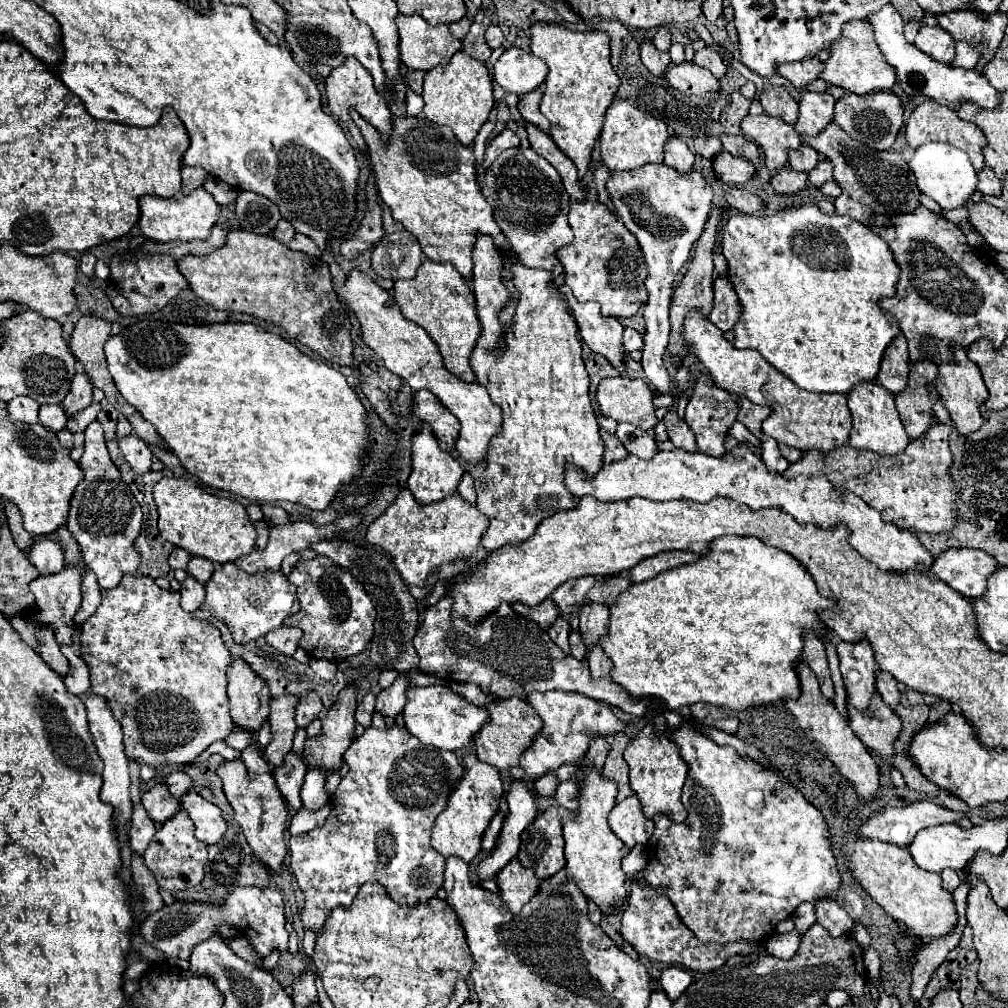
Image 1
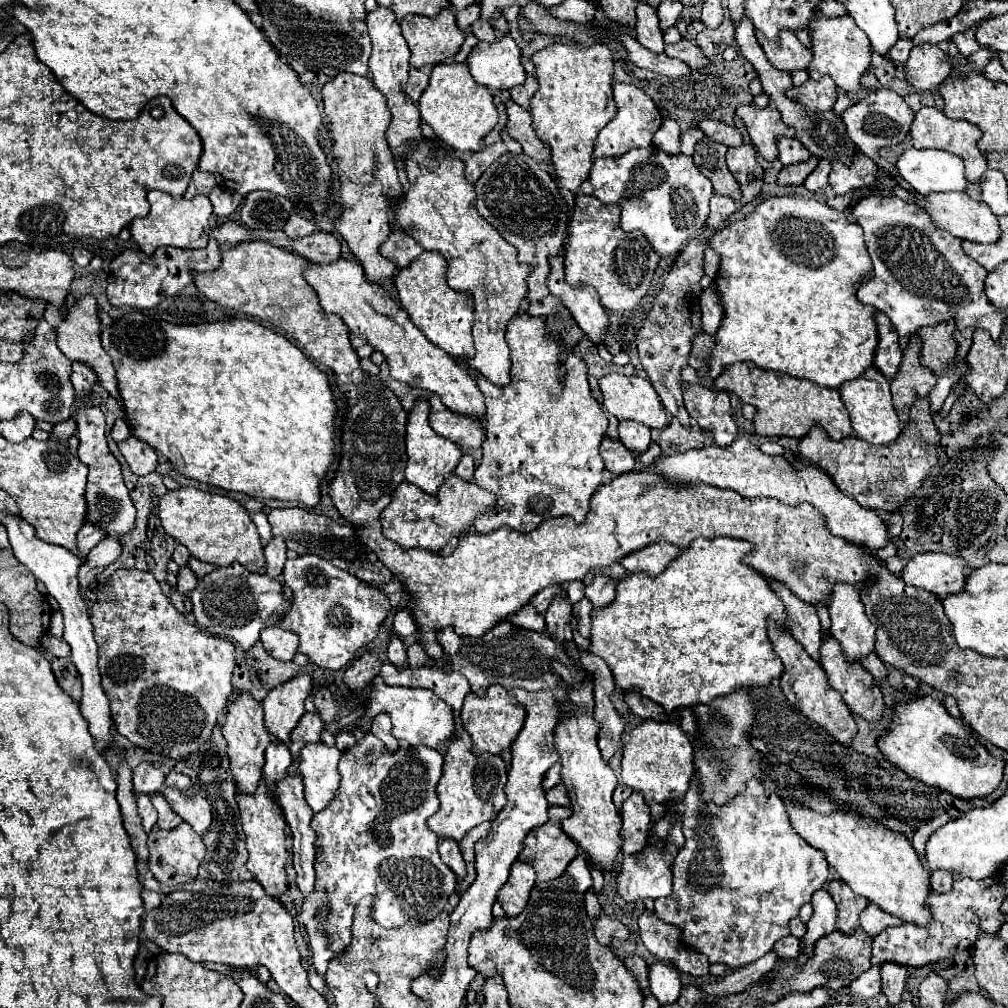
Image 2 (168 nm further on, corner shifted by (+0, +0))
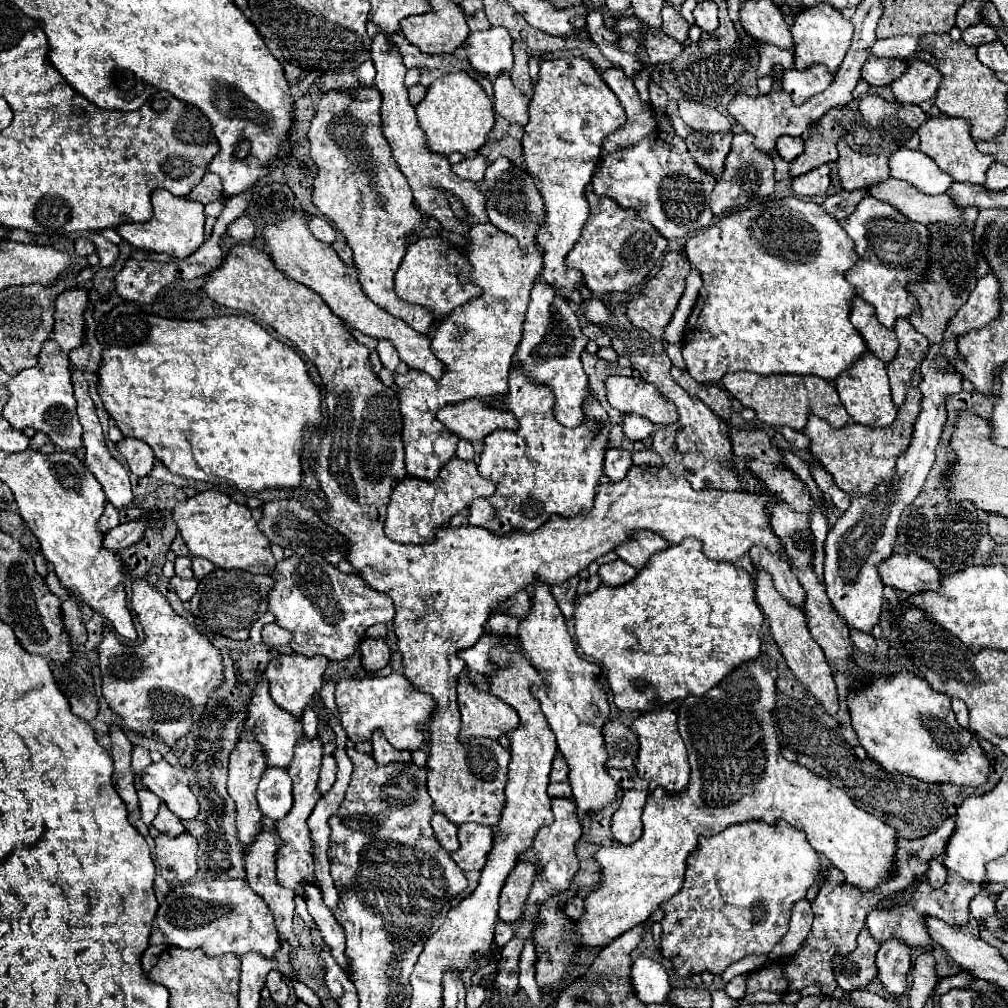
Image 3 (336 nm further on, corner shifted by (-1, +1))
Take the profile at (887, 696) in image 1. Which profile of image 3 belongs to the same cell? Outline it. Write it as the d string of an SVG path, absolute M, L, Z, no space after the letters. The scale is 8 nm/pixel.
M850 631L850 639L852 639L852 643L854 643L860 651L864 651L866 655L874 655L874 651L876 651L876 641L874 641L872 635L864 635L862 631Z

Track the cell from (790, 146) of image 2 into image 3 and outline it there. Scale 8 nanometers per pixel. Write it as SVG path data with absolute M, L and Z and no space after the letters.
M782 135L776 141L776 151L784 161L792 161L796 159L802 151L804 151L804 139L802 137L790 137L790 135Z

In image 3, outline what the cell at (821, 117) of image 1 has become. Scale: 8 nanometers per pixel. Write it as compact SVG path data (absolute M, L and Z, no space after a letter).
M824 65L810 67L808 71L790 69L790 71L784 71L782 79L784 79L784 83L782 83L784 91L786 91L786 79L794 79L792 85L796 91L792 91L792 97L794 97L796 105L802 105L804 101L808 101L816 93L824 91L832 83L832 75L830 75L828 67L824 67Z

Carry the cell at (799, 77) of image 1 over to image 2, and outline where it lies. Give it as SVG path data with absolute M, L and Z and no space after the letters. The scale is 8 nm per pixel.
M761 32L755 34L769 62L779 70L805 70L811 62L811 50L805 48L793 32L779 32L779 40L771 42Z

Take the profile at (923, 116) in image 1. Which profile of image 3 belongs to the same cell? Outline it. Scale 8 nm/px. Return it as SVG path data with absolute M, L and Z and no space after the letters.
M946 115L928 117L926 123L918 127L918 135L920 135L920 151L930 155L938 163L938 167L948 171L956 181L970 181L976 185L986 183L986 171L994 163L994 159L992 155L984 155L976 149L976 143L970 135L970 125L964 119Z

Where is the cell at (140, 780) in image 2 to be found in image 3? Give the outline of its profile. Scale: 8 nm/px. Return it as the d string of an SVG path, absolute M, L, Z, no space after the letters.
M134 747L134 751L132 751L132 769L134 769L134 773L140 775L150 763L152 763L150 751L146 747Z

